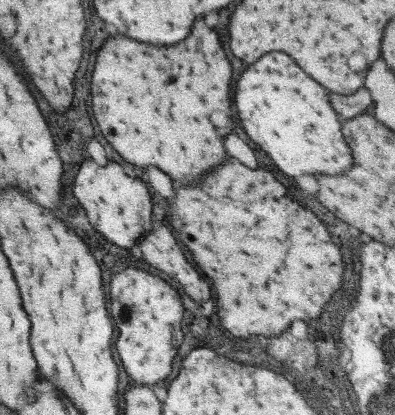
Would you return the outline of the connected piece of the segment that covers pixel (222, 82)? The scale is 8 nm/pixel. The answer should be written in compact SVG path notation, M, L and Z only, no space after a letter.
M196 19L194 21L194 27L190 31L190 35L182 41L182 43L176 43L174 47L150 47L146 43L134 43L134 39L126 39L124 35L116 35L116 37L108 37L102 45L102 49L98 51L98 59L96 59L96 65L94 65L94 73L92 73L92 83L90 83L90 93L92 93L92 109L94 109L94 119L98 119L98 125L104 133L104 137L108 139L108 143L132 165L138 165L138 167L148 167L148 165L156 165L158 169L162 169L164 173L168 173L172 179L180 181L180 183L190 183L194 185L206 171L208 167L216 167L220 163L224 163L226 159L226 151L224 151L224 145L222 145L222 137L226 133L230 133L230 127L228 131L216 131L214 127L214 121L212 121L212 113L216 111L222 111L222 113L228 113L228 117L234 117L232 115L232 87L230 87L230 81L232 81L232 65L230 61L226 59L226 53L222 51L220 47L220 39L216 35L214 29L210 29L204 19Z

